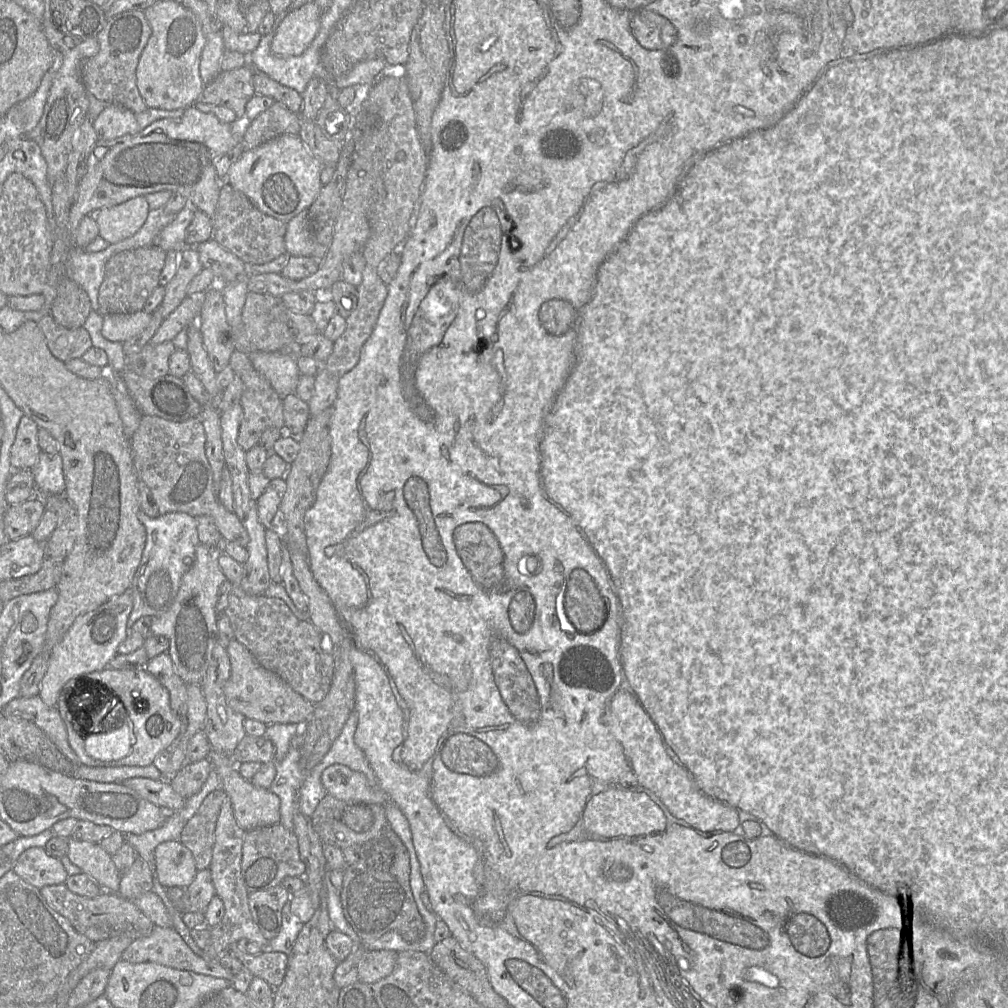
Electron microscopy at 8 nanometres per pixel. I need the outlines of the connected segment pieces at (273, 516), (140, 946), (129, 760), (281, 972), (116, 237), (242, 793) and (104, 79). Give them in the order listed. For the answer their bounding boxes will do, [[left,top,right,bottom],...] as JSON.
[[256,478,287,529],[121,926,234,984],[77,667,181,767],[228,945,289,987],[95,196,149,244],[208,750,280,831],[81,11,151,114]]

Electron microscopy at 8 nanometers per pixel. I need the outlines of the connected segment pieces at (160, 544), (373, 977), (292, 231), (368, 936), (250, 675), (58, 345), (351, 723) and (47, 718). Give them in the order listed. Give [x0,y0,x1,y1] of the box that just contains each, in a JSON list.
[[127,510,200,629],[358,950,398,985],[286,210,315,256],[341,825,426,947],[224,639,315,725],[38,313,92,361],[320,709,378,785],[1,694,82,765]]

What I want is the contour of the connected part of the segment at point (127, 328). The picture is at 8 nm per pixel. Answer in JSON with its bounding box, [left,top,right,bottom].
[101,310,152,343]

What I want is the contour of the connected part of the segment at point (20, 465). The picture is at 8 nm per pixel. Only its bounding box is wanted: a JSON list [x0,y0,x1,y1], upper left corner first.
[11,414,41,469]

